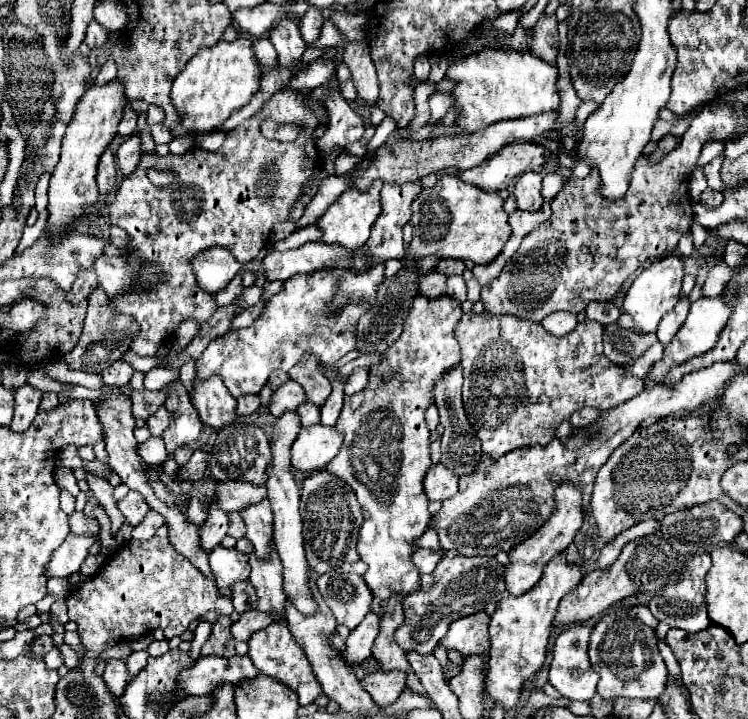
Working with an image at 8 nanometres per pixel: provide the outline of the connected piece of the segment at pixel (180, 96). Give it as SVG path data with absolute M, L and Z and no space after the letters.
M248 38L234 42L220 40L214 48L202 48L194 58L188 60L186 68L174 78L172 104L180 114L180 124L194 136L220 128L236 108L250 102L260 86L260 64L250 48Z

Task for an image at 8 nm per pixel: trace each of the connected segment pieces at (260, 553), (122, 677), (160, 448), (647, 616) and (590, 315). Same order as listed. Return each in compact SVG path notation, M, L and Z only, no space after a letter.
M262 500L254 506L242 510L244 522L248 526L246 538L254 544L254 554L260 560L266 560L272 550L272 508L268 500Z
M108 660L104 674L102 674L108 690L120 696L128 684L128 666L124 660Z
M150 438L144 444L140 444L138 454L148 464L162 464L168 458L168 452L166 452L164 442L160 438Z
M637 604L633 607L630 607L629 614L636 616L640 620L642 620L644 624L646 624L650 628L653 628L654 630L659 624L659 621L652 615L647 606Z
M590 302L590 306L586 306L586 318L596 320L602 326L614 324L618 316L620 316L620 310L612 302Z

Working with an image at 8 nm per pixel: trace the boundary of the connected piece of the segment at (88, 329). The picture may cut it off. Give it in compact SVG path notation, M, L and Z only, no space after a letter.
M102 288L92 290L90 298L88 298L88 312L86 312L86 320L84 320L84 330L80 334L78 344L64 354L64 362L68 364L70 370L82 370L82 372L102 372L106 370L112 362L120 360L122 352L128 348L132 336L138 332L138 326L134 322L134 318L130 316L122 316L122 314L114 314L108 306L108 298L106 292Z

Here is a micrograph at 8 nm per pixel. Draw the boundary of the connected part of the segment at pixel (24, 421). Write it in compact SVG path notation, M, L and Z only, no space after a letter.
M24 384L14 390L14 418L10 422L10 430L24 432L32 424L34 416L38 414L38 404L42 400L42 392Z

